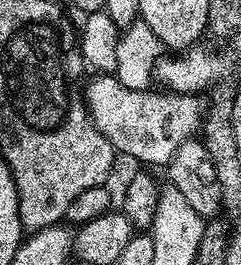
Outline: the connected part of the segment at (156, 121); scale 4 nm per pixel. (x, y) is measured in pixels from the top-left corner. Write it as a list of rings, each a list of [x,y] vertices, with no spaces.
[[[98,73],[93,76],[95,79],[87,78],[84,83],[84,98],[86,100],[86,108],[88,109],[88,113],[90,114],[90,119],[96,125],[96,129],[100,129],[100,133],[104,133],[104,137],[110,142],[115,152],[121,153],[122,151],[126,155],[131,155],[132,158],[135,159],[138,163],[147,163],[145,165],[147,168],[155,169],[154,167],[162,167],[165,168],[171,161],[172,157],[176,153],[176,149],[180,149],[180,145],[184,145],[184,141],[188,141],[189,139],[195,138],[199,134],[202,120],[204,118],[204,103],[202,107],[202,103],[197,94],[192,95],[179,95],[177,93],[171,93],[165,89],[147,89],[144,91],[133,91],[132,89],[128,89],[118,80],[117,74],[105,74]]]

